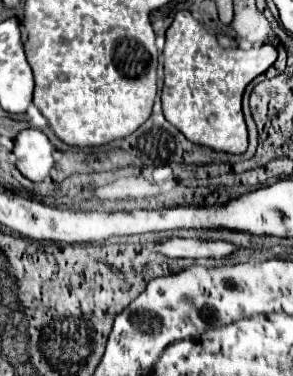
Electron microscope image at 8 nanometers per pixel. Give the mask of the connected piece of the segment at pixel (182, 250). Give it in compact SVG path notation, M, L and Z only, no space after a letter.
M167 238L165 244L155 244L155 252L167 258L227 258L237 246L229 242L203 242L185 238Z

